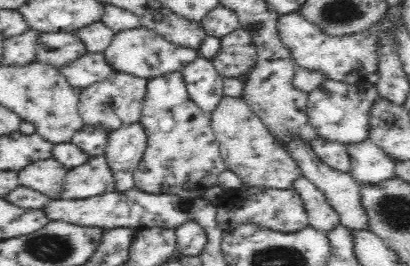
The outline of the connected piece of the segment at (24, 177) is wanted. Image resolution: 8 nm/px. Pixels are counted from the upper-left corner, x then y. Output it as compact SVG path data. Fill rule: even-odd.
M53 157L35 161L19 170L19 185L45 193L49 199L57 199L62 193L67 169Z

